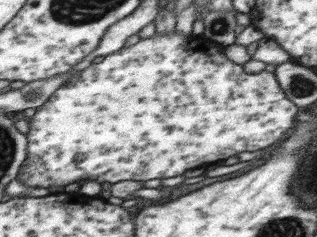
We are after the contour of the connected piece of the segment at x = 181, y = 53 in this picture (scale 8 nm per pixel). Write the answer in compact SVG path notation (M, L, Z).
M177 32L169 35L159 35L155 33L149 39L141 39L139 43L130 47L123 47L119 51L106 55L101 63L92 64L83 72L77 74L72 80L67 81L41 106L39 106L33 118L29 121L29 131L27 131L27 165L19 172L19 177L25 185L29 187L45 187L51 185L69 185L81 179L93 179L97 183L103 181L149 181L149 179L165 179L165 177L177 177L183 175L189 169L201 167L205 163L215 163L223 161L227 157L233 157L243 151L259 151L265 149L277 141L281 141L287 131L295 125L295 115L299 113L299 107L283 92L283 88L277 82L274 73L261 71L261 73L247 73L244 65L237 65L227 59L225 46L220 46L213 41L208 41L203 36L195 37L191 35L180 35Z

